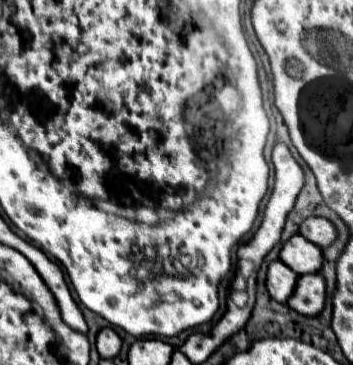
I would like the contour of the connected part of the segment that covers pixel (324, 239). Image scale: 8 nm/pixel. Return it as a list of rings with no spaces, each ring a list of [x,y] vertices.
[[[313,216],[313,218],[307,218],[301,228],[299,228],[299,234],[303,234],[307,240],[315,242],[317,246],[321,248],[327,248],[329,244],[335,242],[337,238],[337,230],[335,230],[335,224],[327,218],[321,218],[321,216]]]

